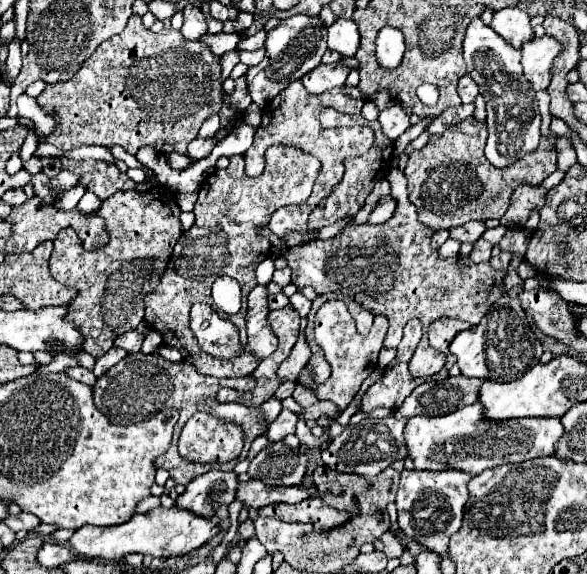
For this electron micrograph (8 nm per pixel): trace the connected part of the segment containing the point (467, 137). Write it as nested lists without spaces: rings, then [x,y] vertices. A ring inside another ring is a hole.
[[[474,117],[464,119],[456,127],[450,127],[444,131],[444,135],[430,135],[430,141],[420,151],[410,153],[408,165],[404,169],[404,175],[408,177],[408,191],[410,191],[410,203],[418,209],[418,221],[422,225],[428,225],[430,229],[450,229],[456,225],[464,225],[472,219],[486,221],[486,219],[500,219],[508,209],[508,199],[512,191],[518,185],[540,185],[552,171],[556,171],[556,149],[550,147],[550,143],[542,137],[538,151],[526,155],[514,165],[508,167],[494,167],[484,157],[484,145],[486,145],[486,125],[478,123]]]

